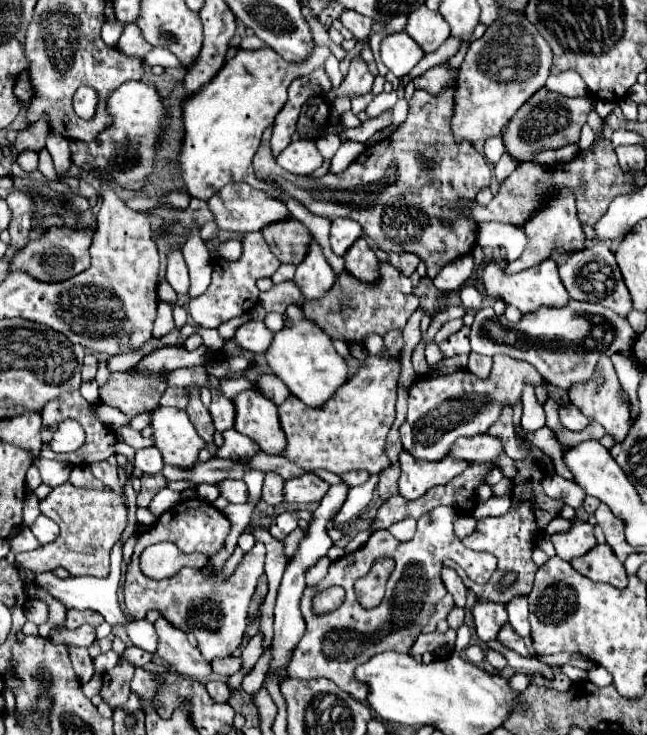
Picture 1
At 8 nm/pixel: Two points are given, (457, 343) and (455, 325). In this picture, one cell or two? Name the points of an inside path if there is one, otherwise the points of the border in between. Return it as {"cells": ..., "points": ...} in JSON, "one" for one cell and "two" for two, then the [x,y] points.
{"cells":"two","points":[[437,343],[446,341],[450,336],[452,336],[452,334],[459,332],[465,326]]}

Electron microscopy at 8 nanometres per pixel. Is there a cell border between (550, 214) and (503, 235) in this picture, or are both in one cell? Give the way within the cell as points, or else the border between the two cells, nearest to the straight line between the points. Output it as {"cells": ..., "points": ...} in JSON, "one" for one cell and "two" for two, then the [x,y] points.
{"cells":"two","points":[[506,261],[517,260],[522,255],[522,252],[524,251],[524,248],[527,244],[527,236],[524,232],[523,227]]}

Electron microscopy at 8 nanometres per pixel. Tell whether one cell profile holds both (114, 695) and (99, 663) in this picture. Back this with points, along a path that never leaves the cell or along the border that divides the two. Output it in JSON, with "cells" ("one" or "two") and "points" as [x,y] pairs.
{"cells":"two","points":[[103,675],[106,672],[112,670],[112,668],[116,667],[116,664],[119,662],[120,657]]}

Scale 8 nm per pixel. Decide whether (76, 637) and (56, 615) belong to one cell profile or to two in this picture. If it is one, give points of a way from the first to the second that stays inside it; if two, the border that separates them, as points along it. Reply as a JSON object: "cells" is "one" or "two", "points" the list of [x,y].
{"cells":"two","points":[[49,639],[49,635],[52,630],[64,629],[65,627]]}

